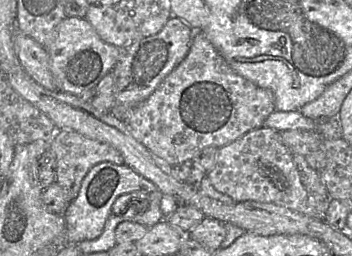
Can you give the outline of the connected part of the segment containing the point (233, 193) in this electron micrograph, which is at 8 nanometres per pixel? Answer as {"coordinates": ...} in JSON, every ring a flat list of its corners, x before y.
{"coordinates":[[269,127,253,129,218,148,215,164,207,172,207,177,217,191,230,196,236,203,273,203,315,219,325,219,328,200,312,195,306,190,293,155,283,144,280,132]]}

